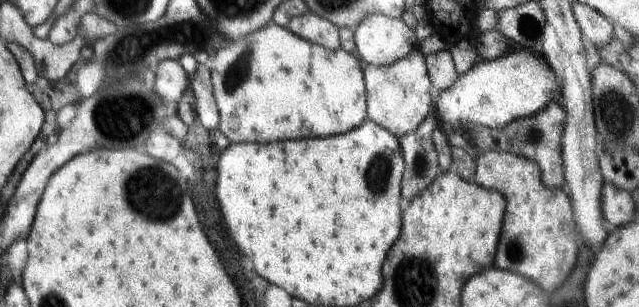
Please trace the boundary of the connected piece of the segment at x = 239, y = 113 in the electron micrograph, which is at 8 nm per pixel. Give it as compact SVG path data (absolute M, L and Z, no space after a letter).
M272 22L244 38L219 47L209 66L213 97L219 111L217 127L231 143L273 143L301 137L339 135L359 127L368 118L364 73L357 58L343 48L329 51Z

